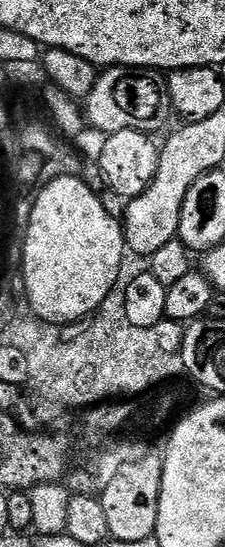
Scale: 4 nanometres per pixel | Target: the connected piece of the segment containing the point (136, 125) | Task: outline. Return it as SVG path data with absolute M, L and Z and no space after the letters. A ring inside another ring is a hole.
M140 66L102 69L95 80L95 88L91 88L89 97L83 102L88 125L102 130L105 136L124 130L154 132L171 118L172 108L168 81L158 71Z

